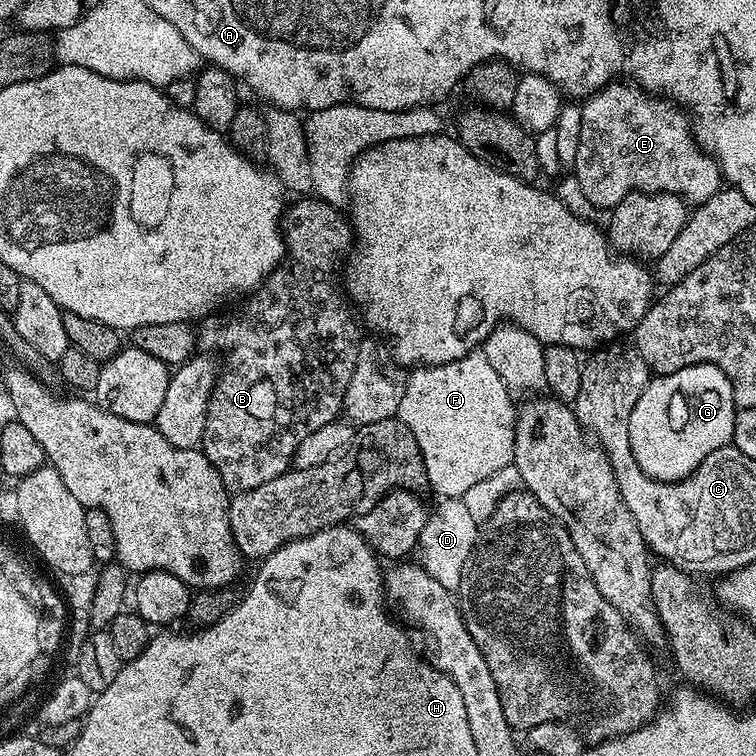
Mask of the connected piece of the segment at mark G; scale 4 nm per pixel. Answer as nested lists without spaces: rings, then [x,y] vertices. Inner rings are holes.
[[[695,364],[686,366],[677,372],[665,376],[653,375],[649,379],[646,390],[634,402],[634,410],[630,410],[628,419],[628,441],[634,450],[634,458],[638,458],[638,466],[655,480],[674,482],[686,477],[714,450],[722,450],[733,443],[732,435],[736,429],[736,407],[734,406],[734,390],[730,386],[730,378],[718,370],[716,364]]]

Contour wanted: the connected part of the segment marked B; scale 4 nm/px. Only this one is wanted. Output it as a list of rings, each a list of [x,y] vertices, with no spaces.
[[[296,198],[293,200],[296,201],[293,204],[291,201],[285,207],[283,216],[280,217],[280,233],[284,235],[286,249],[280,265],[259,286],[247,293],[245,300],[248,301],[237,312],[228,312],[225,316],[220,316],[221,314],[209,315],[199,325],[201,328],[198,328],[199,347],[212,354],[221,352],[224,355],[222,371],[219,373],[216,385],[212,388],[212,397],[208,403],[202,451],[205,458],[214,466],[214,470],[218,470],[224,487],[232,494],[254,490],[254,486],[262,486],[262,482],[270,482],[284,472],[289,471],[292,468],[294,450],[298,450],[298,442],[302,442],[302,438],[306,438],[306,434],[314,434],[314,430],[318,430],[318,426],[326,426],[341,415],[346,386],[350,386],[350,378],[354,374],[358,350],[362,343],[362,337],[360,337],[361,321],[358,319],[357,313],[354,311],[353,305],[350,303],[345,289],[338,279],[338,264],[336,268],[336,259],[339,258],[340,252],[342,256],[354,244],[354,233],[349,217],[341,209],[317,198]]]

